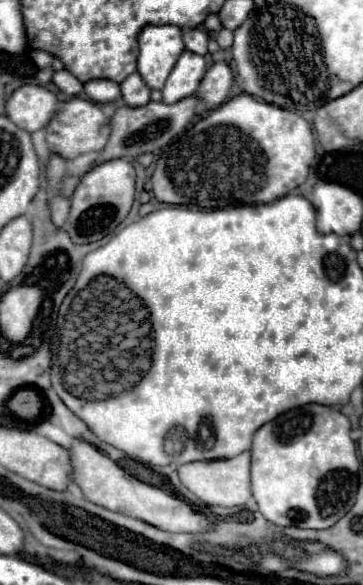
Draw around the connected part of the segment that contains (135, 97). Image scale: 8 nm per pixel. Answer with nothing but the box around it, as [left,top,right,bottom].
[121,72,151,108]

